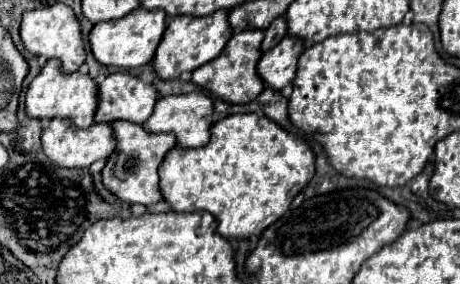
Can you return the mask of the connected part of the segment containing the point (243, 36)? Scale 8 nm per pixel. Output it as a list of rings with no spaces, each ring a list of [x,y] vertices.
[[[243,31],[233,35],[225,49],[221,51],[219,57],[215,57],[213,61],[201,65],[199,69],[193,71],[191,75],[191,83],[195,83],[197,87],[201,87],[203,91],[211,93],[213,97],[229,103],[229,105],[241,105],[241,103],[251,103],[261,91],[263,91],[263,81],[259,79],[255,65],[261,57],[261,41],[263,41],[263,33],[261,31]]]

